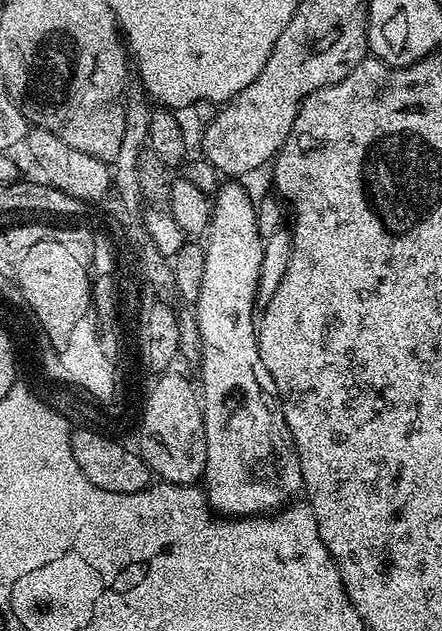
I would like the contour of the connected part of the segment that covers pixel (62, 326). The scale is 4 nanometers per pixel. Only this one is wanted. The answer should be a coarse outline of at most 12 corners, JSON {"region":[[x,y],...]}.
{"region":[[32,248],[21,282],[55,351],[83,324],[83,259]]}

